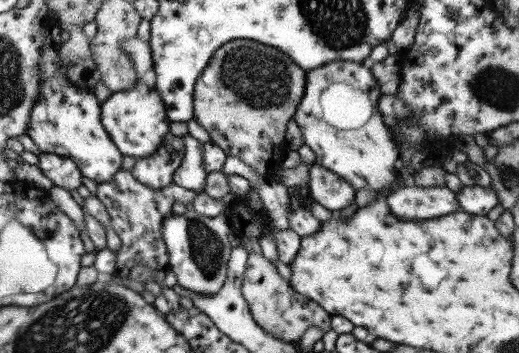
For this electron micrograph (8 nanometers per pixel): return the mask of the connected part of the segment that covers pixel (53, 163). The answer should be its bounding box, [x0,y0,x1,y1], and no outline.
[37,153,82,191]

